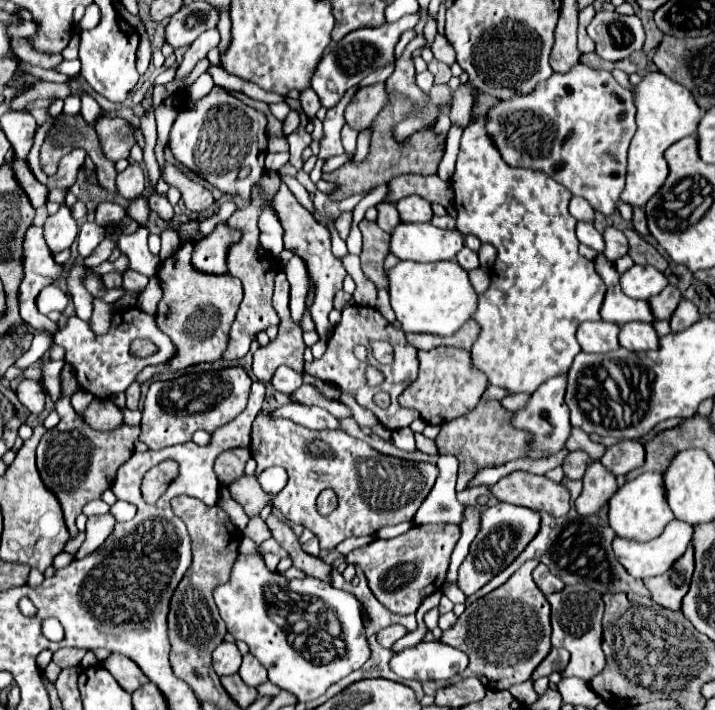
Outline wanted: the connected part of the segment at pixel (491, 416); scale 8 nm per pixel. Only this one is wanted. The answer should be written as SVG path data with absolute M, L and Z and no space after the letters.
M480 400L470 414L464 414L464 418L454 418L452 422L446 422L444 426L440 426L440 434L436 438L438 452L452 454L459 461L456 484L458 492L466 488L468 480L472 480L480 468L498 466L508 460L518 460L524 456L524 442L528 440L528 434L524 434L522 430L512 430L510 418L512 418L512 412L504 410L500 402Z

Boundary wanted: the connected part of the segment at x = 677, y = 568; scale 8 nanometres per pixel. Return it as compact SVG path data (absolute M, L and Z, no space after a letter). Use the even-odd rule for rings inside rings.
M690 542L684 556L680 556L668 572L654 578L646 578L644 584L652 592L654 602L670 610L680 610L680 602L688 592L692 572L694 572L694 548Z

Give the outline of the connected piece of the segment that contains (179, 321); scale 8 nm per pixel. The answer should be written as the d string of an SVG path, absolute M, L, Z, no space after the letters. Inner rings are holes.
M184 244L176 250L174 256L164 260L158 270L158 280L164 290L164 298L158 304L156 322L164 334L176 342L180 348L180 356L176 354L174 362L147 366L138 374L138 382L144 384L154 374L166 370L182 370L188 366L196 366L202 362L216 362L220 360L222 352L228 346L228 330L234 322L234 316L242 302L242 282L230 274L224 276L210 276L210 274L196 274L190 264L192 258L192 244Z

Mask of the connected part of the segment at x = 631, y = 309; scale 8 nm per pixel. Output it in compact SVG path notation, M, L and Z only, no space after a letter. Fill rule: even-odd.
M598 254L594 258L594 264L596 264L596 272L602 276L602 280L606 284L606 296L604 296L604 304L600 308L602 320L614 322L618 326L628 324L632 320L654 322L654 316L650 312L648 302L628 298L620 290L620 282L618 282L618 276L620 274L616 272L614 264L608 258L604 258L604 254Z

